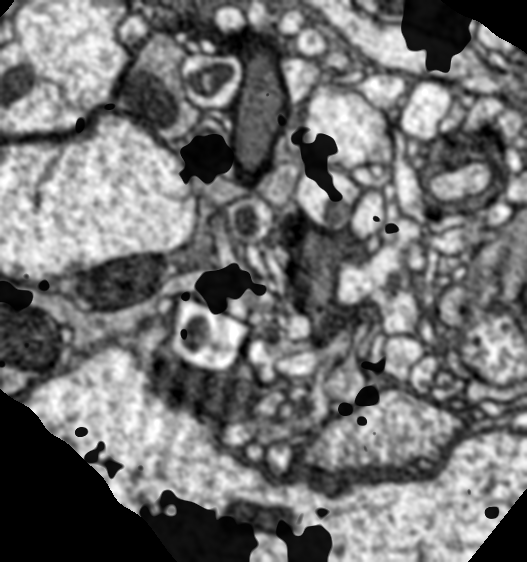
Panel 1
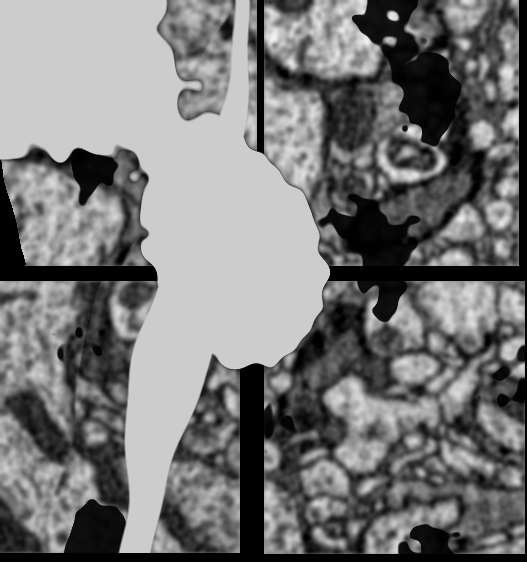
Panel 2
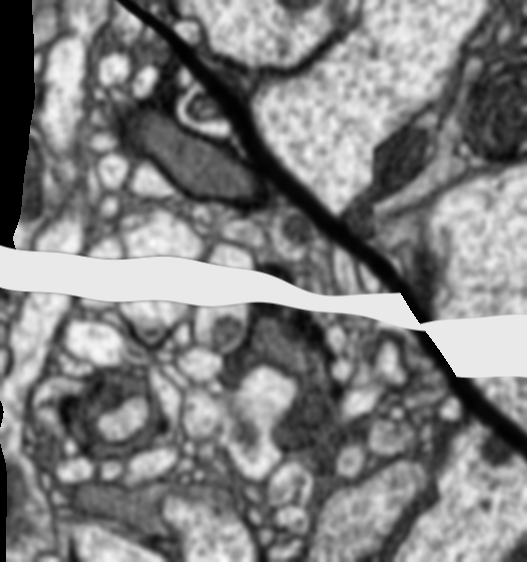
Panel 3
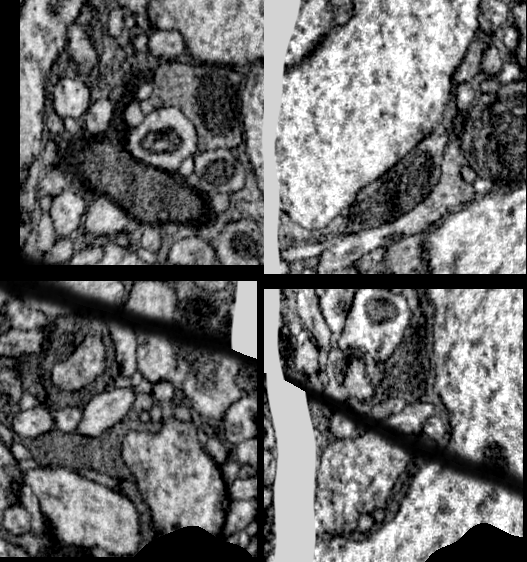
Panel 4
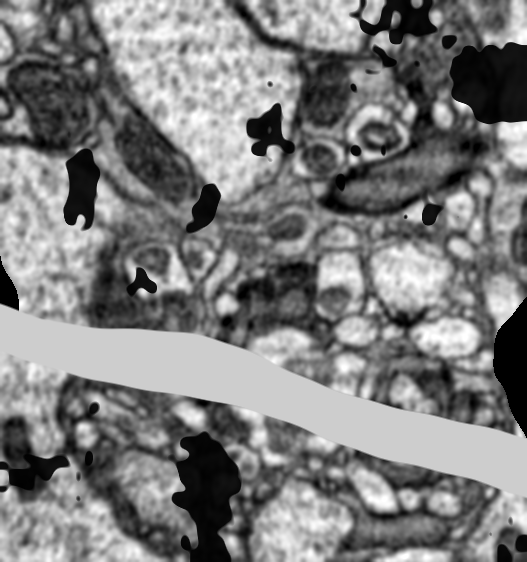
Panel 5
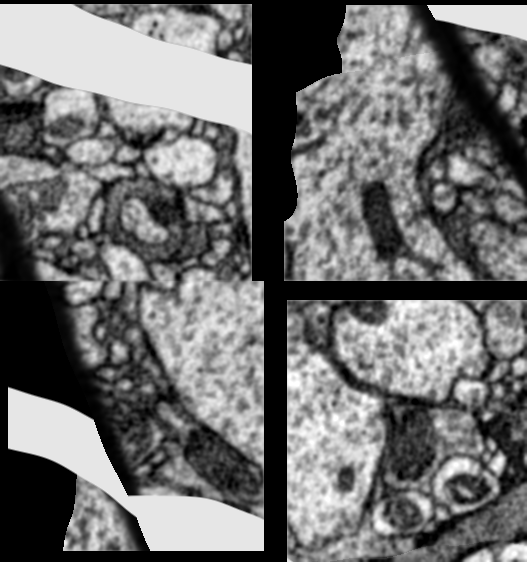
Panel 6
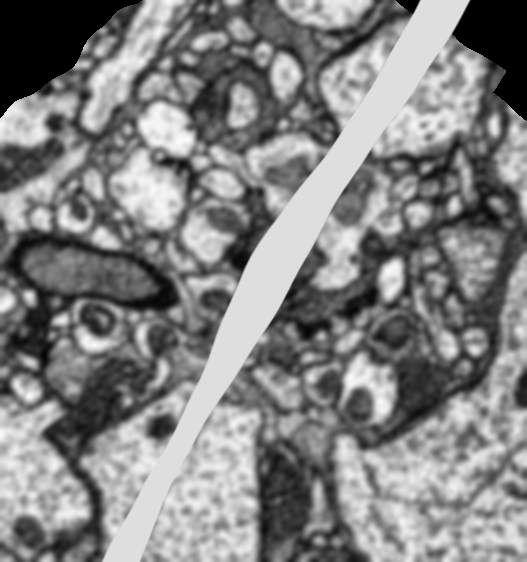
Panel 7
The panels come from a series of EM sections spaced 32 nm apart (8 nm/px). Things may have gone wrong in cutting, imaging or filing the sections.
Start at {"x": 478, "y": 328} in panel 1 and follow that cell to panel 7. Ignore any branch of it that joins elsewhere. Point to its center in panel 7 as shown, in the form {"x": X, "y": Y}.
{"x": 425, "y": 102}

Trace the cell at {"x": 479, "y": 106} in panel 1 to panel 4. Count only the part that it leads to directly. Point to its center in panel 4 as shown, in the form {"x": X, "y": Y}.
{"x": 13, "y": 344}

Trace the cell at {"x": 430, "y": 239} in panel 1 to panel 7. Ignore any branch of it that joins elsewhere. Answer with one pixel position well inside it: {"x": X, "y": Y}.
{"x": 287, "y": 76}

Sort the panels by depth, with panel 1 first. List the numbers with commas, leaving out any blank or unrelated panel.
1, 2, 3, 4, 5, 6, 7

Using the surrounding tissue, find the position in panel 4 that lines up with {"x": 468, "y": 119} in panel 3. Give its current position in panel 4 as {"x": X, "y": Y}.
{"x": 470, "y": 147}

